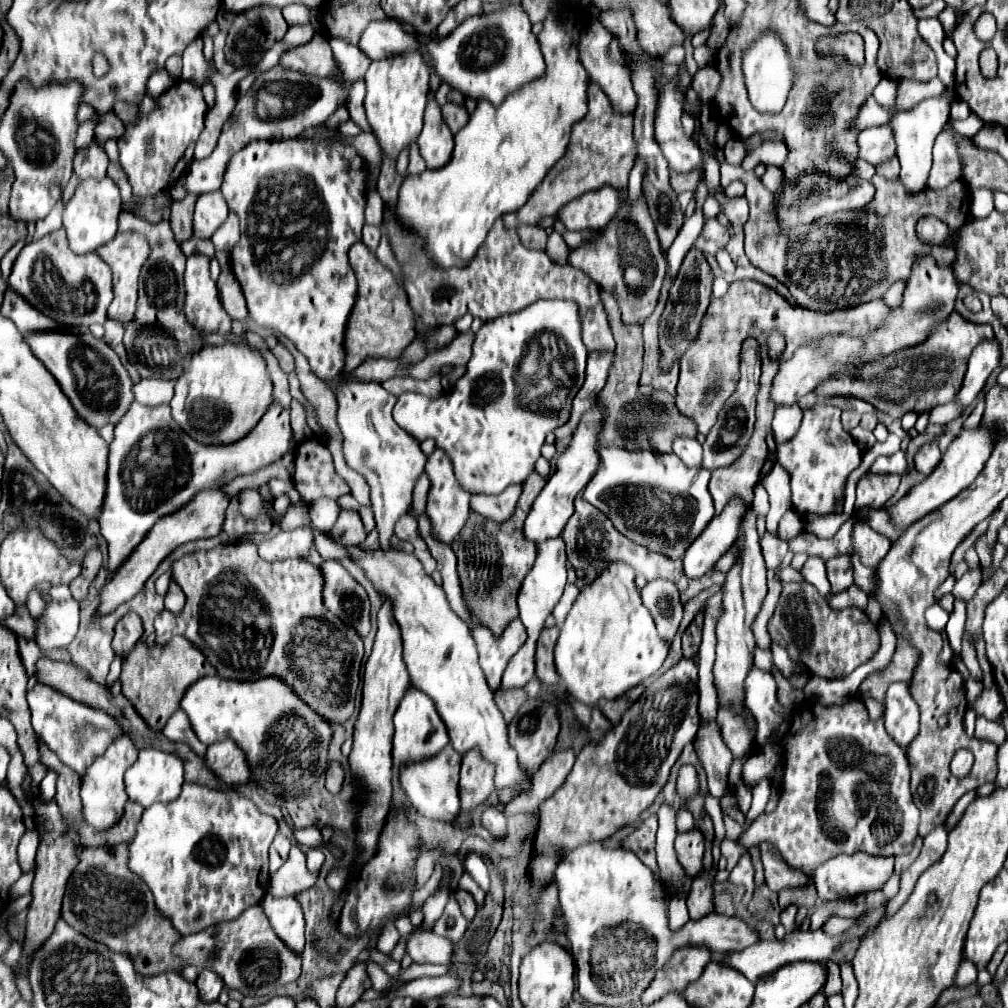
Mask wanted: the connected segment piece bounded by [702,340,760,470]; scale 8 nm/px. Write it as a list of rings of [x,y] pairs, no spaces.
[[[746,340],[742,348],[742,362],[740,362],[740,372],[742,378],[738,382],[738,392],[728,398],[724,404],[724,410],[712,428],[712,432],[706,436],[706,442],[702,444],[704,448],[704,458],[702,458],[702,468],[706,470],[716,470],[720,466],[728,466],[736,462],[736,454],[746,446],[746,442],[752,436],[752,426],[754,426],[754,404],[756,404],[756,392],[758,392],[758,378],[760,378],[760,356],[758,356],[758,344],[754,340]]]

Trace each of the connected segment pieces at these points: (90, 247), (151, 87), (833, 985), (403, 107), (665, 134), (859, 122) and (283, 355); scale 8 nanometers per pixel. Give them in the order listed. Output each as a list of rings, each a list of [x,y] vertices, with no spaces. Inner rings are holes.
[[[110,178],[104,180],[84,180],[78,184],[74,196],[64,208],[64,230],[70,242],[72,252],[76,254],[86,254],[94,252],[96,248],[104,246],[116,236],[118,230],[118,214],[120,214],[120,192],[116,184]]]
[[[160,70],[160,72],[156,72],[156,76],[152,76],[152,80],[148,80],[146,94],[150,94],[152,98],[156,98],[156,96],[160,96],[160,92],[166,92],[172,84],[174,82],[170,80],[170,76],[164,70]]]
[[[828,962],[828,968],[832,968],[832,980],[828,980],[828,984],[826,984],[826,988],[824,988],[826,998],[830,998],[830,996],[834,996],[834,994],[840,994],[840,990],[842,990],[842,982],[840,982],[840,968],[838,968],[838,964]]]
[[[410,50],[402,54],[376,60],[366,70],[366,114],[372,124],[374,134],[378,136],[380,148],[390,158],[396,158],[402,148],[408,148],[410,142],[416,142],[422,132],[422,116],[428,98],[428,80],[430,66],[422,52]]]
[[[678,76],[668,82],[658,96],[658,112],[656,112],[656,140],[668,160],[670,170],[674,172],[690,172],[700,168],[700,180],[704,180],[704,160],[702,152],[692,136],[686,136],[682,130],[682,94],[676,88]]]
[[[870,96],[864,104],[864,108],[860,110],[860,116],[856,116],[856,126],[858,128],[870,128],[870,126],[882,126],[882,124],[888,124],[890,120],[890,108],[882,108],[874,96]]]
[[[278,344],[274,350],[272,350],[272,354],[276,356],[276,360],[278,360],[278,366],[286,372],[286,374],[290,374],[292,370],[294,370],[294,360],[292,360],[292,354],[282,346],[282,344]]]

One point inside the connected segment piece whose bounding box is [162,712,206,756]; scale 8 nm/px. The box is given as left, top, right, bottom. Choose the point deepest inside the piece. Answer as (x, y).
(177, 730)

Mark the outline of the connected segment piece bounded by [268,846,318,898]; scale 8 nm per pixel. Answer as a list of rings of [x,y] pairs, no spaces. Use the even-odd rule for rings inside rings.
[[[292,846],[286,864],[278,872],[270,874],[268,892],[278,898],[296,896],[298,892],[312,888],[316,882],[318,882],[318,872],[310,872],[306,868],[306,856],[304,856],[302,848]]]

